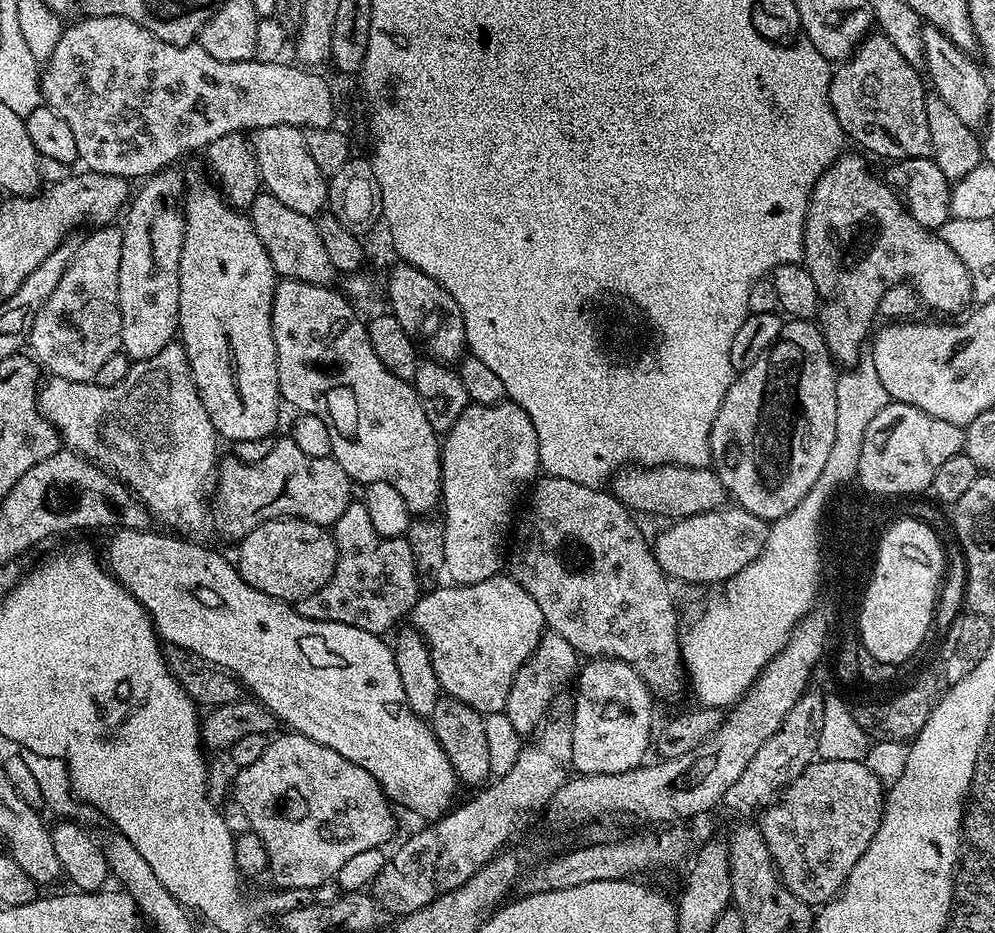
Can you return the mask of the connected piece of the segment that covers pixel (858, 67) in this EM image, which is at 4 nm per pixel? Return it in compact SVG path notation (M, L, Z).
M869 34L860 47L832 73L830 106L845 137L865 148L865 153L885 156L885 161L909 160L931 153L930 126L926 126L926 89L921 73L883 34Z

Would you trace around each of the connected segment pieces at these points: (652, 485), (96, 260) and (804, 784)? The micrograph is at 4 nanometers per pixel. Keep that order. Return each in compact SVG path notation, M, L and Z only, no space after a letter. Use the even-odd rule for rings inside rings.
M677 464L628 466L612 477L610 491L633 513L649 512L652 516L669 516L667 519L672 522L703 512L714 512L726 504L722 482L711 467L687 468Z
M100 226L81 242L73 251L72 263L66 274L62 274L62 282L54 286L54 294L44 300L44 305L36 311L36 322L30 333L31 355L37 365L45 373L61 376L79 384L95 381L98 370L102 370L102 362L115 352L121 351L120 335L122 334L122 318L118 302L118 272L122 266L123 231L116 226Z
M820 758L809 764L808 767L804 769L801 776L788 785L782 798L767 805L767 807L759 813L759 816L761 816L760 824L758 823L758 831L764 836L764 842L772 855L772 861L776 864L780 883L783 884L785 888L790 889L799 900L806 902L810 906L823 906L827 904L828 901L831 900L833 896L837 895L840 889L843 888L844 883L848 880L848 872L854 865L856 865L858 858L862 858L862 854L866 854L866 846L870 846L870 842L874 838L874 834L880 825L880 819L884 813L885 799L885 785L882 784L878 777L867 768L864 760L842 762L841 760L826 760Z

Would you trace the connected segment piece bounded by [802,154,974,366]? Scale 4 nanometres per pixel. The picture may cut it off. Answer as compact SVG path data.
M841 154L836 157L812 187L804 218L802 263L808 269L810 278L814 278L814 286L818 290L820 333L824 336L833 361L840 366L852 366L861 358L873 331L872 319L877 319L880 310L880 300L896 284L907 285L923 303L925 300L940 312L963 313L974 300L968 268L958 258L951 243L947 239L939 240L935 231L914 222L904 207L903 199L881 177L879 180L875 176L863 160L865 157L860 156Z

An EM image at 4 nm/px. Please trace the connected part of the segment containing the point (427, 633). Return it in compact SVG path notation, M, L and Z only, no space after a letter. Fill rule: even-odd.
M507 574L491 576L473 584L447 587L436 588L429 596L421 595L410 609L411 623L424 637L434 674L441 689L451 699L466 702L466 706L481 714L503 712L512 679L528 661L530 654L534 654L538 642L544 637L546 625L542 610L538 610L538 602L534 602L534 598L530 598L530 594L526 594L526 590L522 590L522 586L518 586L518 582Z

